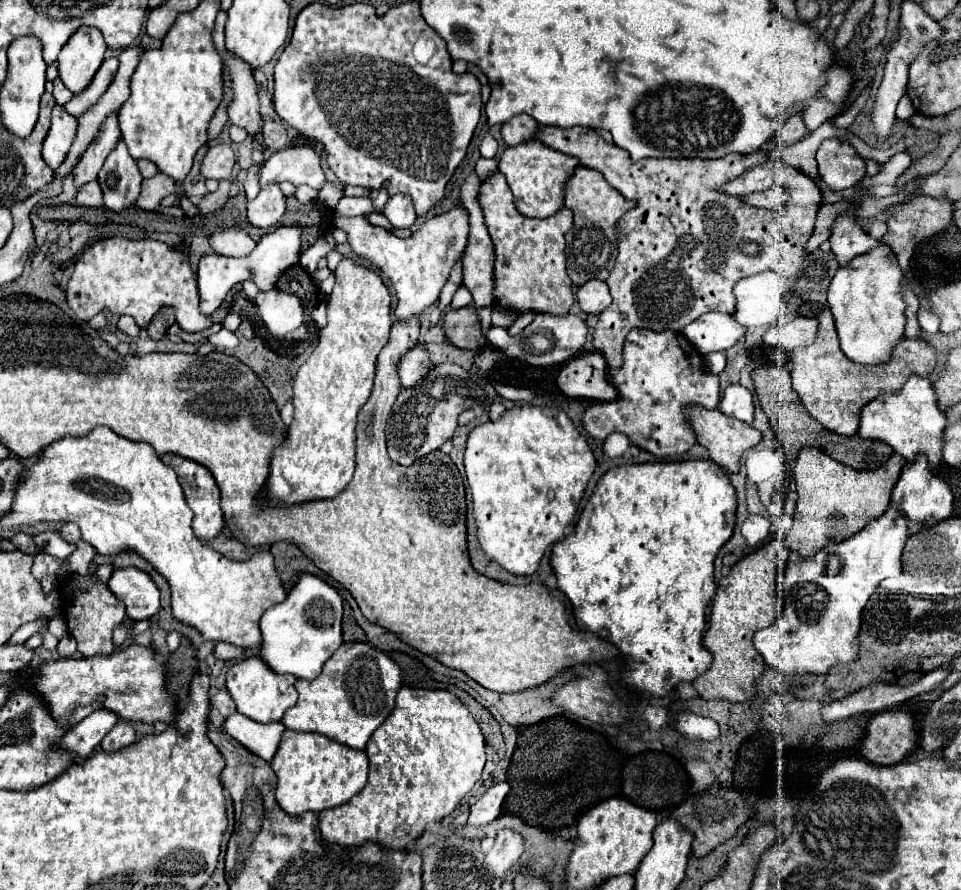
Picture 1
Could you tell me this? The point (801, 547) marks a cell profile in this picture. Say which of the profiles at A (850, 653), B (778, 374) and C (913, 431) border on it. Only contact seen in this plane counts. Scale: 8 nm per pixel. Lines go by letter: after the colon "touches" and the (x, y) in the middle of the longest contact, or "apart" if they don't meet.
A: touches (846, 538)
B: touches (842, 462)
C: touches (901, 455)

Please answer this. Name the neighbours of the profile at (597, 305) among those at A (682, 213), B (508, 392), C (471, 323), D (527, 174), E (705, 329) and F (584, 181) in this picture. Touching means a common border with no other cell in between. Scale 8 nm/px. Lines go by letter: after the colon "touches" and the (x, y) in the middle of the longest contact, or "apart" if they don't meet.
A: touches (610, 299)
B: apart
C: apart
D: apart
E: apart
F: touches (591, 279)

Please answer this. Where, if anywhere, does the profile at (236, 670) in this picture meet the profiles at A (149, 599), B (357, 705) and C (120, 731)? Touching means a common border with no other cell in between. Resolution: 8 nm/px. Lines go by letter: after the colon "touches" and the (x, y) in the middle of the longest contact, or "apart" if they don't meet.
A: apart
B: touches (295, 703)
C: apart

